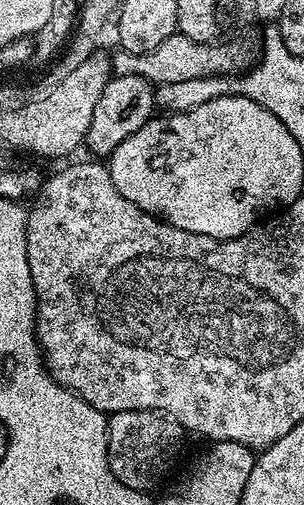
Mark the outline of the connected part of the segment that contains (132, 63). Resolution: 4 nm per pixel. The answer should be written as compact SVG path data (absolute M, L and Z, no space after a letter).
M174 34L163 38L163 42L159 42L159 46L155 46L155 50L147 54L114 51L115 54L112 53L111 56L111 68L118 76L142 76L154 86L171 82L191 82L191 78L204 78L204 76L237 74L250 63L249 52L239 41L228 40L200 44L198 40Z

